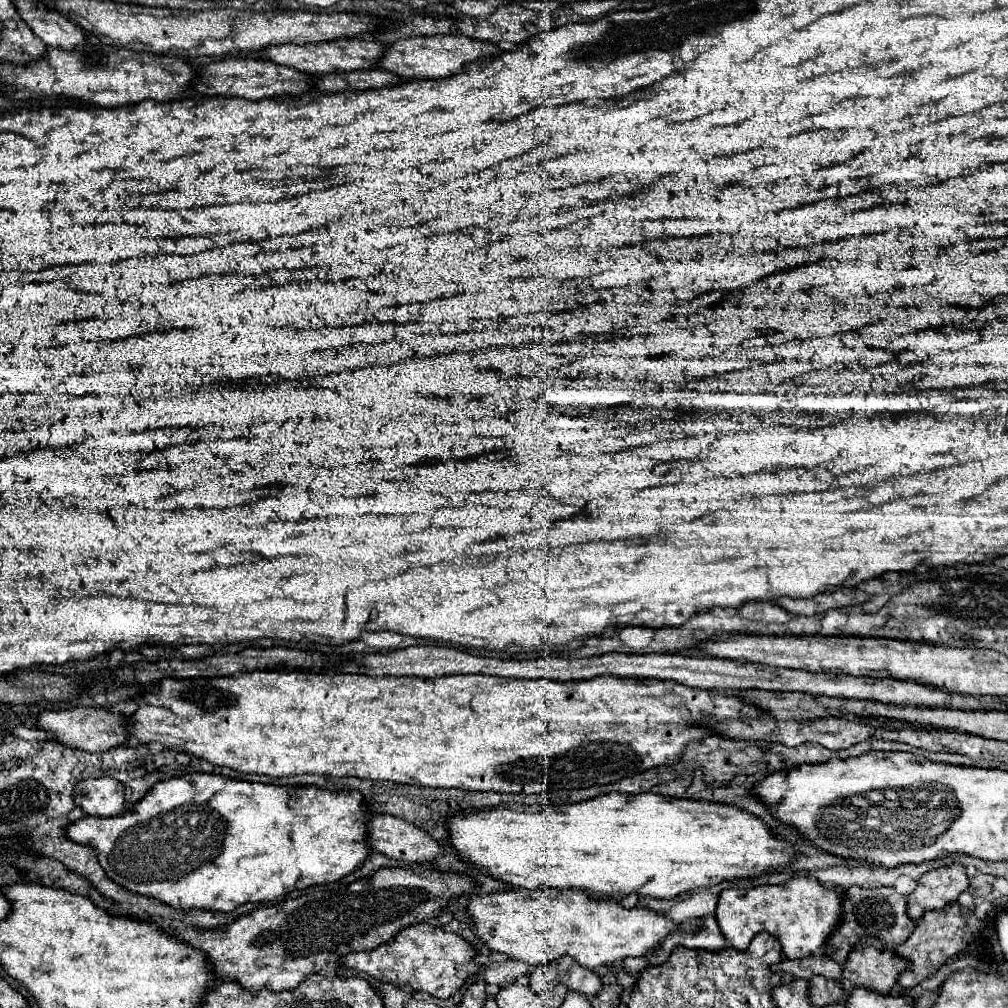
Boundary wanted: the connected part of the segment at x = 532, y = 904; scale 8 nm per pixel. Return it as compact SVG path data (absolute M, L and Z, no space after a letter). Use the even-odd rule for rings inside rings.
M537 888L537 890L507 890L489 896L471 896L467 904L467 912L473 920L473 934L489 948L501 954L507 954L513 960L521 960L529 966L539 966L553 962L561 956L575 958L583 968L593 970L601 964L613 964L617 960L625 960L629 956L643 956L649 950L659 948L661 940L675 930L675 922L641 906L623 908L619 902L601 902L589 898L581 890L571 888Z

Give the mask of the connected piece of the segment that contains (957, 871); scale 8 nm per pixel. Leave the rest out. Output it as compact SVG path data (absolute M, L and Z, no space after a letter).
M951 864L929 870L917 882L917 888L907 896L907 914L917 920L927 910L939 910L955 902L969 888L965 866Z

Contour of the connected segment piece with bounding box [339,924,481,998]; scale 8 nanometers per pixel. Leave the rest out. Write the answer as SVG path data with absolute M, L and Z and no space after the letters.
M411 924L401 930L389 944L381 944L367 952L351 952L339 962L345 968L369 974L381 982L427 992L435 998L449 998L465 984L471 974L481 972L481 966L477 966L473 958L475 948L457 934L447 934L431 924Z

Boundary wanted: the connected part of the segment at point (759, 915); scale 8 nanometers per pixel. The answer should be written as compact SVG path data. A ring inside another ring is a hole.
M793 876L783 886L755 886L749 890L723 890L717 904L717 922L727 942L737 950L747 950L753 936L769 932L781 940L783 954L789 960L805 958L833 934L841 918L841 894L823 888L813 876Z

